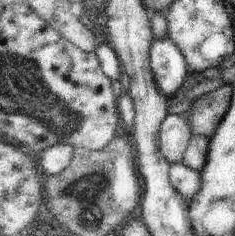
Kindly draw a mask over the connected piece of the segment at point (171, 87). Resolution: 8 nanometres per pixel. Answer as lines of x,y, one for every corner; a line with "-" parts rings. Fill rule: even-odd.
169,34
153,44
153,69
156,80
163,95
168,98
178,94
186,84
189,62
179,44

